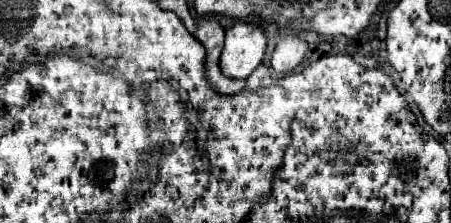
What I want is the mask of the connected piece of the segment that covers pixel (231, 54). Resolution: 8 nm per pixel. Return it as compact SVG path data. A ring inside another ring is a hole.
M236 21L226 31L226 43L220 57L224 75L246 79L262 63L266 53L266 33L260 25Z

